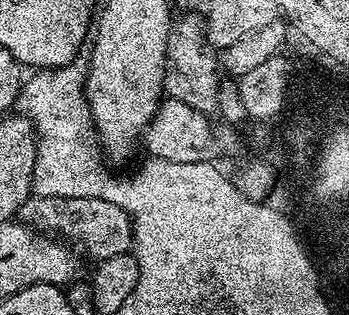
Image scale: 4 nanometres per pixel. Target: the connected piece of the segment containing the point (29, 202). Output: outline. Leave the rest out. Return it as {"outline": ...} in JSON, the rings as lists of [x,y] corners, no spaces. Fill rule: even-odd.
{"outline":[[[30,195],[22,203],[18,217],[31,229],[49,234],[63,241],[77,254],[85,258],[88,256],[92,263],[122,255],[132,248],[132,218],[122,207],[118,207],[118,203],[110,203],[106,199],[66,199]]]}

